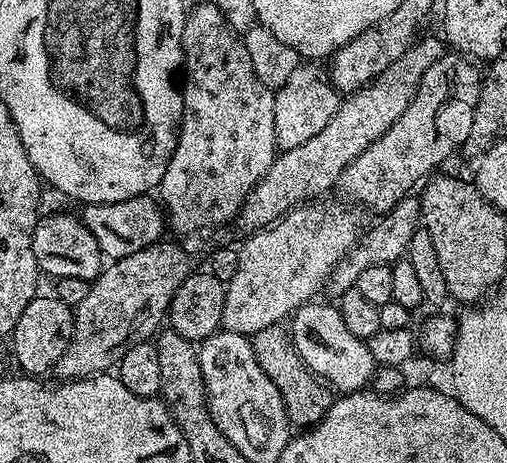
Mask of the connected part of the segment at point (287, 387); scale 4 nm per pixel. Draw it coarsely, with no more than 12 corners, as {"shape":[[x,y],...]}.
{"shape":[[289,329],[250,339],[289,425],[311,429],[333,389],[304,365]]}

